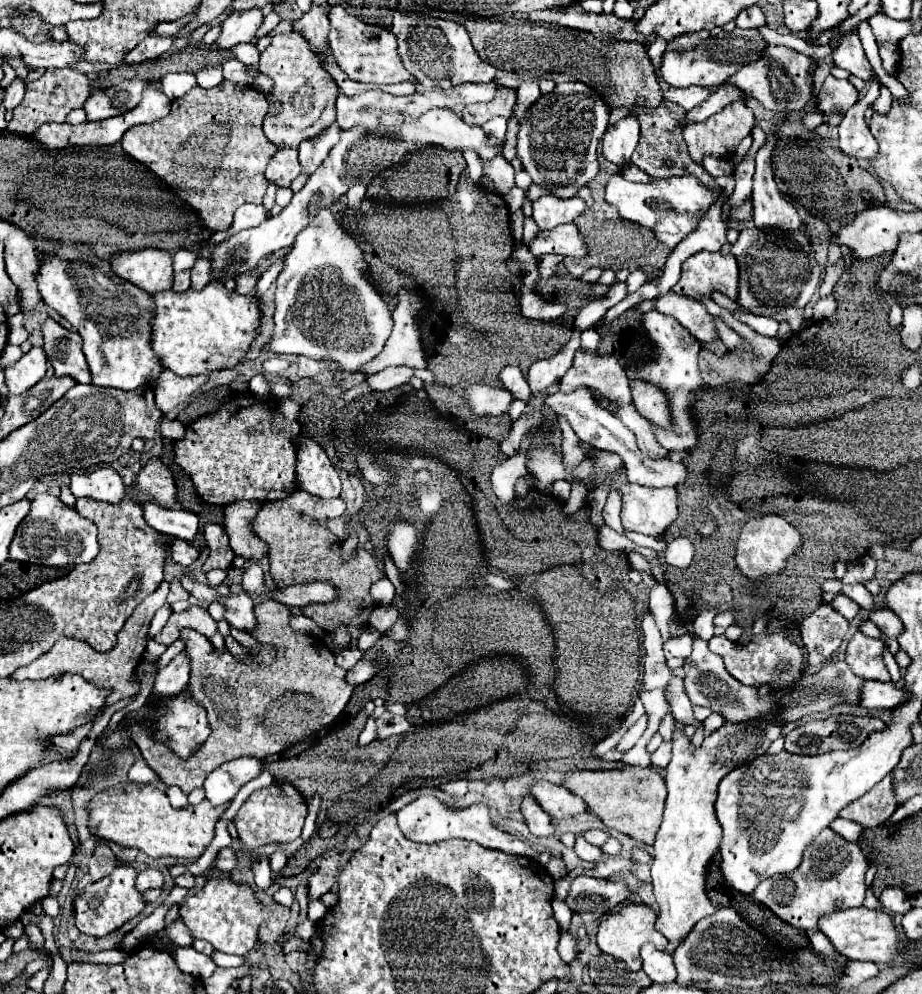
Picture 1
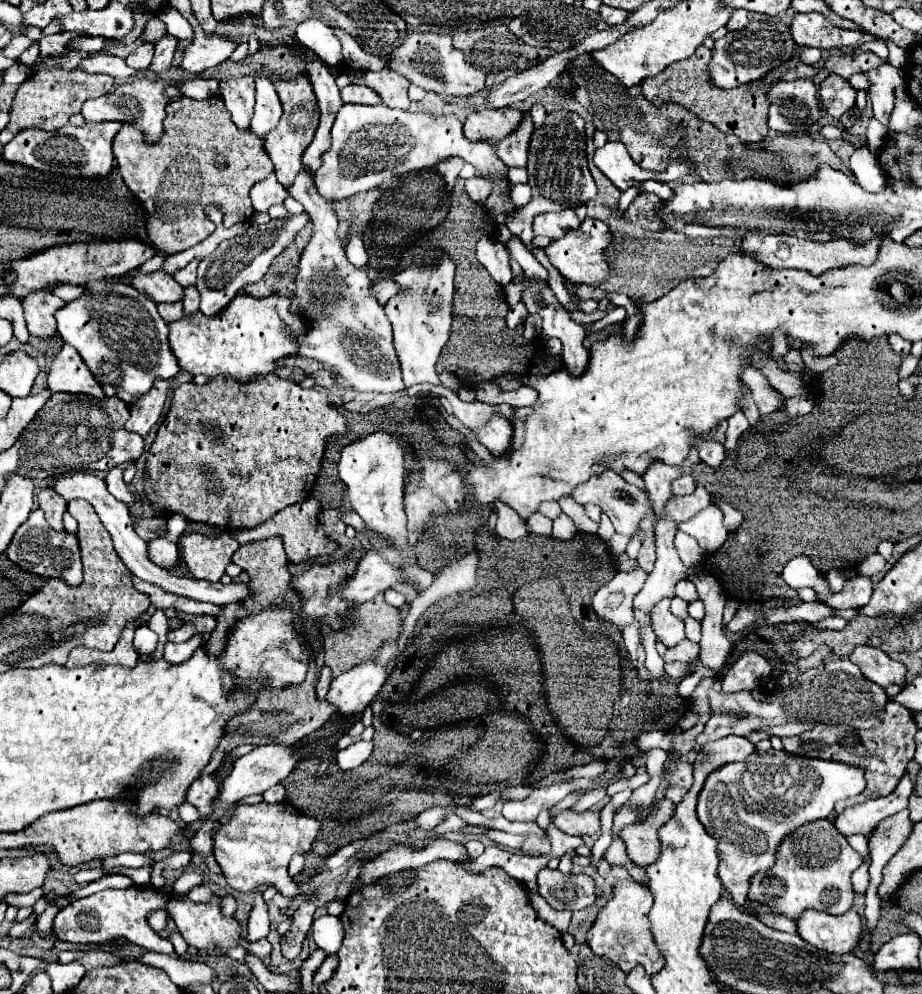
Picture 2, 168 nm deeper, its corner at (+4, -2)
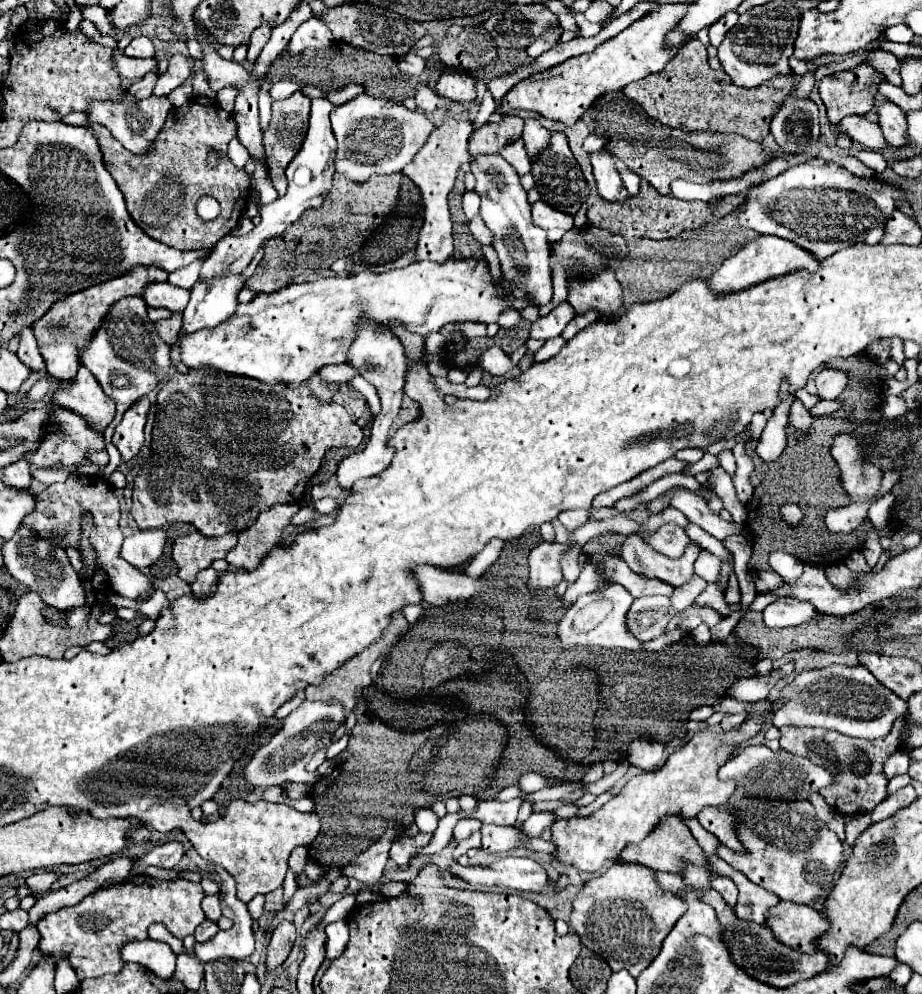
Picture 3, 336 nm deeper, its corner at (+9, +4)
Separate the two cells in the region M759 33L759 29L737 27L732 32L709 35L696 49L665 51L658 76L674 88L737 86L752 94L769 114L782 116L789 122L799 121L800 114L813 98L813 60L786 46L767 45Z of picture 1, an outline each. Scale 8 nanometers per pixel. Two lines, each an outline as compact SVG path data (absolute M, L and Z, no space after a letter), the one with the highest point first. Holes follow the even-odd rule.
M735 28L732 32L722 31L716 36L709 35L703 43L690 51L665 51L658 72L668 86L674 88L688 88L701 86L717 89L740 72L746 64L754 63L764 54L767 44L761 38L759 29Z
M767 45L764 54L754 63L749 63L735 73L726 85L737 86L752 94L769 114L782 116L785 121L799 121L805 106L813 98L812 58L786 46Z

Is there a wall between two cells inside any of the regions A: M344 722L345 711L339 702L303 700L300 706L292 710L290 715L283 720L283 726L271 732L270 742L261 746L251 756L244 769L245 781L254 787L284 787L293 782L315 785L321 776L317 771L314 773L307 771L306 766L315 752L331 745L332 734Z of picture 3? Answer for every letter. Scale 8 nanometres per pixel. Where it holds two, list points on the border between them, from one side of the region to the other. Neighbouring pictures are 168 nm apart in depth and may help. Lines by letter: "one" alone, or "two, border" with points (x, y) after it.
A: one

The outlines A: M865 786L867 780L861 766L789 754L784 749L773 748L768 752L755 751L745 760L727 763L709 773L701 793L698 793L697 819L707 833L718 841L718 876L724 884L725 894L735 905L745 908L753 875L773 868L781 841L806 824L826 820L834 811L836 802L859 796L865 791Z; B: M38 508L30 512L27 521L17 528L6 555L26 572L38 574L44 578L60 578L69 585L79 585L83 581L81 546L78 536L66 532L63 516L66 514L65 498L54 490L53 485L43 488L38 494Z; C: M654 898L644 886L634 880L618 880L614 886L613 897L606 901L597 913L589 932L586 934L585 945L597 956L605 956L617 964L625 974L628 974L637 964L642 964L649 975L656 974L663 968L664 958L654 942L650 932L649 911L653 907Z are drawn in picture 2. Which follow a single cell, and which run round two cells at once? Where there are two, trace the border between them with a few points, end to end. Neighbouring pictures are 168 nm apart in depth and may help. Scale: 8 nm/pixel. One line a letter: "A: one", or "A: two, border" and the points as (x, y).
A: one
B: two, border (38, 508), (44, 513), (44, 517), (51, 527), (63, 530)
C: one

